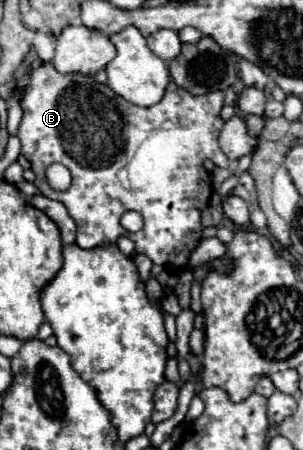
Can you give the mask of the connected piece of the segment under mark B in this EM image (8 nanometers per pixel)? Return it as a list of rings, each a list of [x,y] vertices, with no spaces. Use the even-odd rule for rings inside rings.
[[[43,63],[39,69],[31,73],[31,81],[25,87],[21,109],[23,119],[19,125],[19,141],[21,141],[21,153],[31,163],[31,169],[35,173],[35,187],[49,199],[61,201],[71,219],[75,219],[77,225],[77,239],[75,243],[83,249],[91,247],[103,247],[103,243],[115,245],[119,237],[129,237],[135,243],[133,255],[147,255],[153,263],[163,265],[171,271],[181,271],[187,267],[191,253],[201,241],[201,211],[209,205],[211,199],[211,181],[209,173],[205,171],[203,163],[211,159],[217,167],[229,167],[229,159],[221,151],[217,139],[223,127],[223,119],[219,117],[219,111],[223,107],[225,95],[221,91],[211,91],[207,95],[193,97],[187,91],[183,91],[173,81],[167,85],[167,91],[163,99],[151,107],[137,107],[113,93],[107,85],[97,83],[89,75],[79,73],[59,73],[51,63]],[[131,129],[145,129],[147,133],[153,131],[149,137],[149,143],[139,141],[139,147],[143,145],[143,169],[139,175],[135,175],[129,169],[131,159],[135,153],[125,153],[131,145]],[[51,163],[65,165],[71,175],[71,187],[67,191],[55,191],[49,187],[45,179],[45,169]],[[125,211],[137,211],[141,213],[145,227],[139,233],[129,233],[119,225],[119,219]]]

